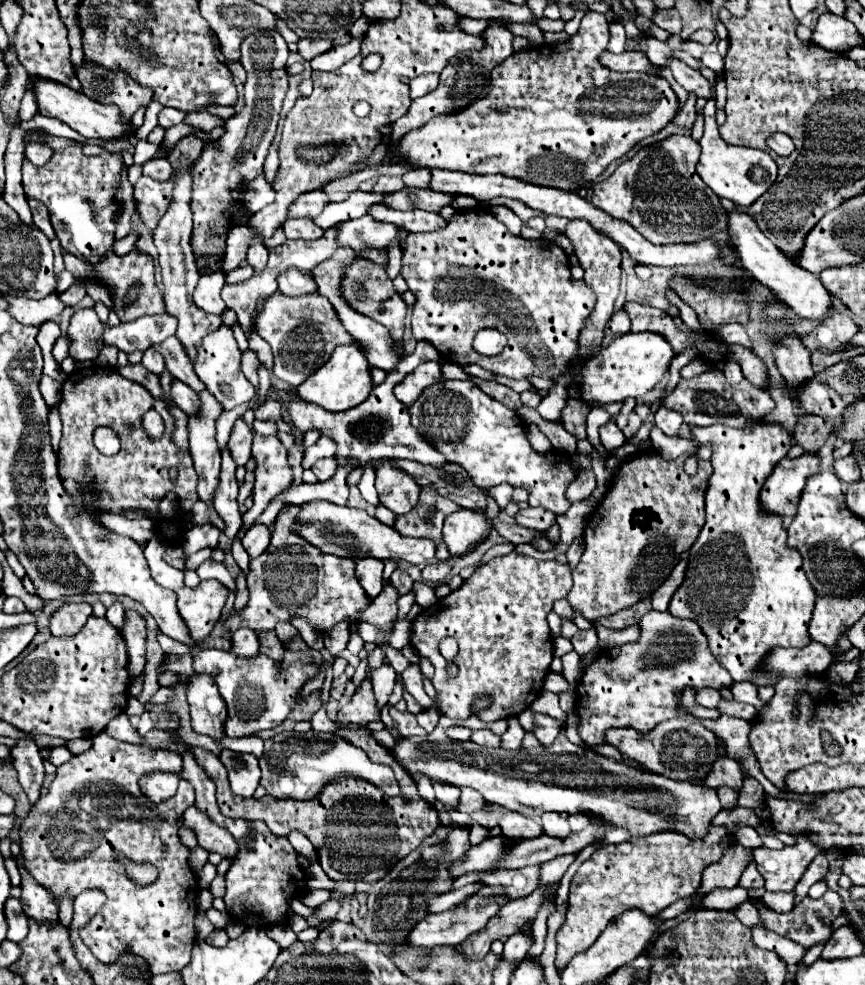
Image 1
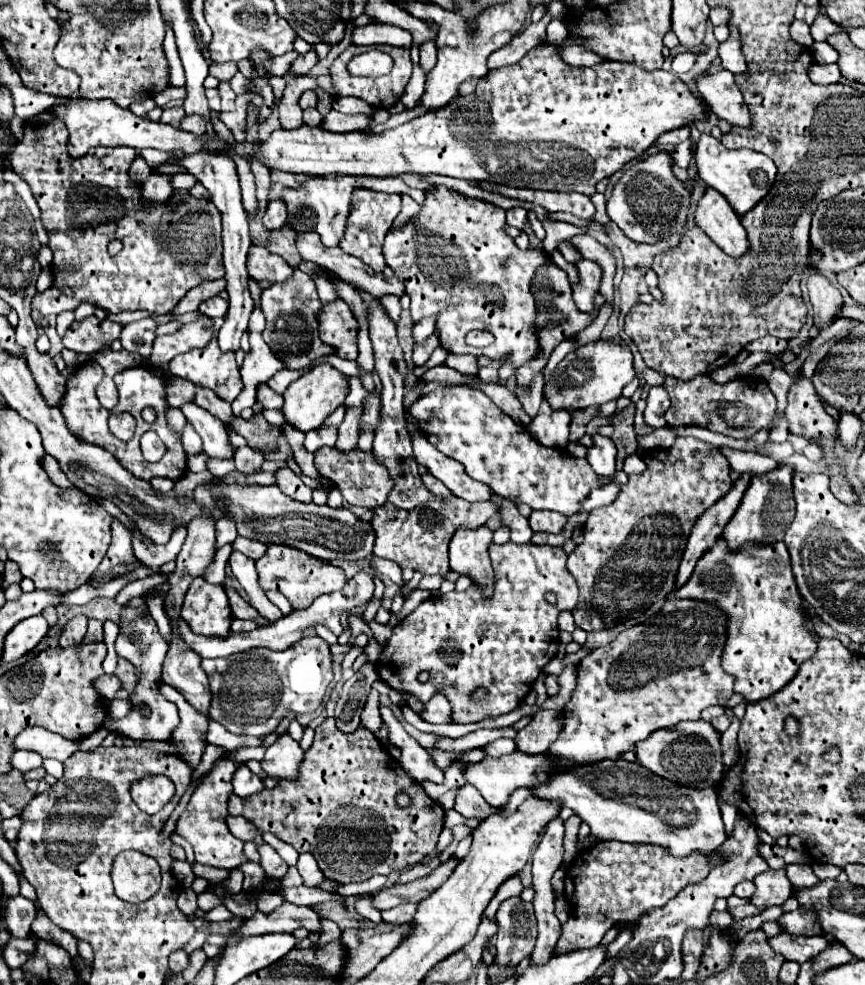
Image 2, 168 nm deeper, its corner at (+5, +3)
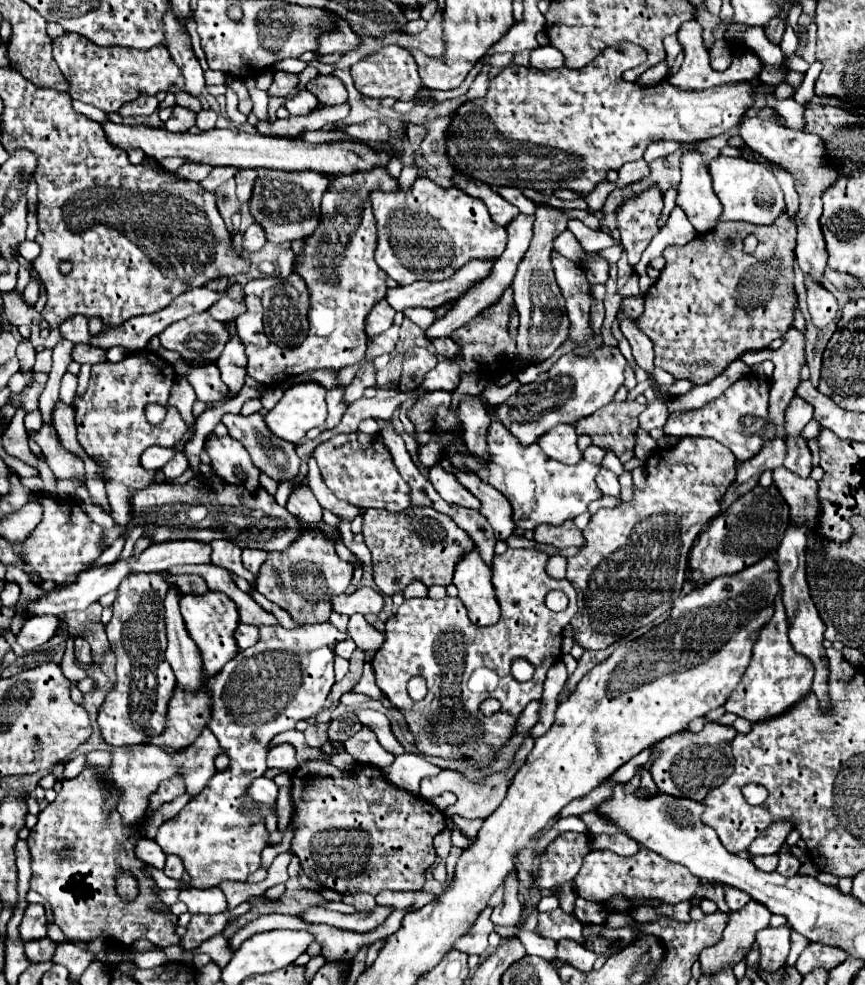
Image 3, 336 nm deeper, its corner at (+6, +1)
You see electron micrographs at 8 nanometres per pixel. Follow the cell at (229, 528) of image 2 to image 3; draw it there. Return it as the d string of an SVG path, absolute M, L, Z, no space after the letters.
M217 539L217 541L211 541L211 549L213 549L211 551L211 563L213 565L225 567L248 582L256 580L253 574L243 567L241 549L237 545L233 545L225 539Z

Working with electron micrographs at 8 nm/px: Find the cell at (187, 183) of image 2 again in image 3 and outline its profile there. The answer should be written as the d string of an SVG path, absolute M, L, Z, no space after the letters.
M215 167L199 185L201 185L201 189L213 193L221 183L225 183L227 179L231 179L235 173L237 173L235 167Z

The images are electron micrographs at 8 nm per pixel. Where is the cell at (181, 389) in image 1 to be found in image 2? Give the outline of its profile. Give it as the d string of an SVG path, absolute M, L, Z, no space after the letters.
M194 403L184 405L182 413L190 421L190 425L196 429L196 433L202 437L204 453L208 457L216 457L216 459L234 457L234 449L228 443L226 427L222 425L222 421L218 421L212 413L206 413L202 407L198 407Z

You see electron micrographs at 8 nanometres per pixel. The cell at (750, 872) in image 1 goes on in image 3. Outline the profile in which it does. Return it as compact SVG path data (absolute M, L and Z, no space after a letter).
M725 887L725 901L731 907L731 911L737 911L737 909L745 907L745 903L749 903L749 895L735 887Z

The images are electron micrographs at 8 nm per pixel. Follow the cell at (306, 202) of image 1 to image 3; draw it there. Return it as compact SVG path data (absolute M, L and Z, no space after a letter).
M253 223L247 231L245 231L245 251L247 253L253 253L253 251L259 251L261 247L263 247L263 243L265 243L265 231L263 231L263 227L259 225L259 223Z

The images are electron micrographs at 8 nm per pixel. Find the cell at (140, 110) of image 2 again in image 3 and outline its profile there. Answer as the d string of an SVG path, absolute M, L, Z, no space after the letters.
M139 97L131 103L125 103L119 111L121 117L129 117L129 115L151 115L155 109L159 107L159 101L155 97Z

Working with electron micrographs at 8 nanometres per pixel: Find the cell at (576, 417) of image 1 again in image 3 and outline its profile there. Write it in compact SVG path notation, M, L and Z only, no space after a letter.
M635 400L621 403L613 401L609 407L601 407L597 415L589 415L589 419L575 423L575 431L577 435L589 435L595 445L615 451L621 463L625 463L633 457L633 427L636 433L638 416L645 408L646 405Z

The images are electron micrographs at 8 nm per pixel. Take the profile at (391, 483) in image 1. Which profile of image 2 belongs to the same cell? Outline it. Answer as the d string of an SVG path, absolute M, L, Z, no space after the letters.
M358 291L362 295L362 299L366 301L366 305L370 307L370 339L374 343L374 359L376 359L376 371L380 375L382 381L382 421L378 423L376 429L376 437L374 437L374 455L376 459L390 471L390 477L394 481L394 489L388 495L388 501L394 503L400 509L414 509L426 501L434 501L436 497L424 489L424 483L420 479L418 473L418 463L414 459L412 453L412 445L410 445L410 433L406 429L406 417L404 417L404 407L402 407L402 395L404 395L404 379L408 375L404 357L402 357L402 349L398 345L396 339L396 325L390 321L388 313L382 309L382 305L378 303L378 299L374 299L370 293Z

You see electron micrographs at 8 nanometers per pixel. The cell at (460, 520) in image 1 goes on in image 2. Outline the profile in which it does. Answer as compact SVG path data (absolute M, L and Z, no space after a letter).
M486 525L478 529L458 529L450 541L450 569L468 575L486 597L494 591L494 571L488 557L490 543L492 531Z

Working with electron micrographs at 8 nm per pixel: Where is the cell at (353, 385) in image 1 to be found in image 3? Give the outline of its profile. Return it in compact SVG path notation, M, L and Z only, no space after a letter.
M305 381L305 383L297 383L293 387L289 387L281 401L265 415L265 423L267 427L281 439L291 441L295 445L299 445L299 441L305 437L305 433L313 427L323 427L325 419L327 419L327 403L325 403L325 395L327 389L315 381Z

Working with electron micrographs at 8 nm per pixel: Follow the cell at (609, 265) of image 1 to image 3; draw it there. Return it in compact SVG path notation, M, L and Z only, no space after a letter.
M561 423L557 427L553 427L553 431L543 433L537 439L537 445L551 457L557 459L565 465L573 465L581 459L581 451L577 449L577 435L575 435L575 427Z

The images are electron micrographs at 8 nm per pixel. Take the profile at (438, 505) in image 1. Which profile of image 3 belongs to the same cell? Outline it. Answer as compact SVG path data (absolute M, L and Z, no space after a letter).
M367 509L363 513L363 537L373 557L373 575L379 591L393 597L403 591L411 581L419 579L427 587L449 585L453 579L455 563L471 551L473 539L449 515L427 509L405 509L389 513L381 509Z

